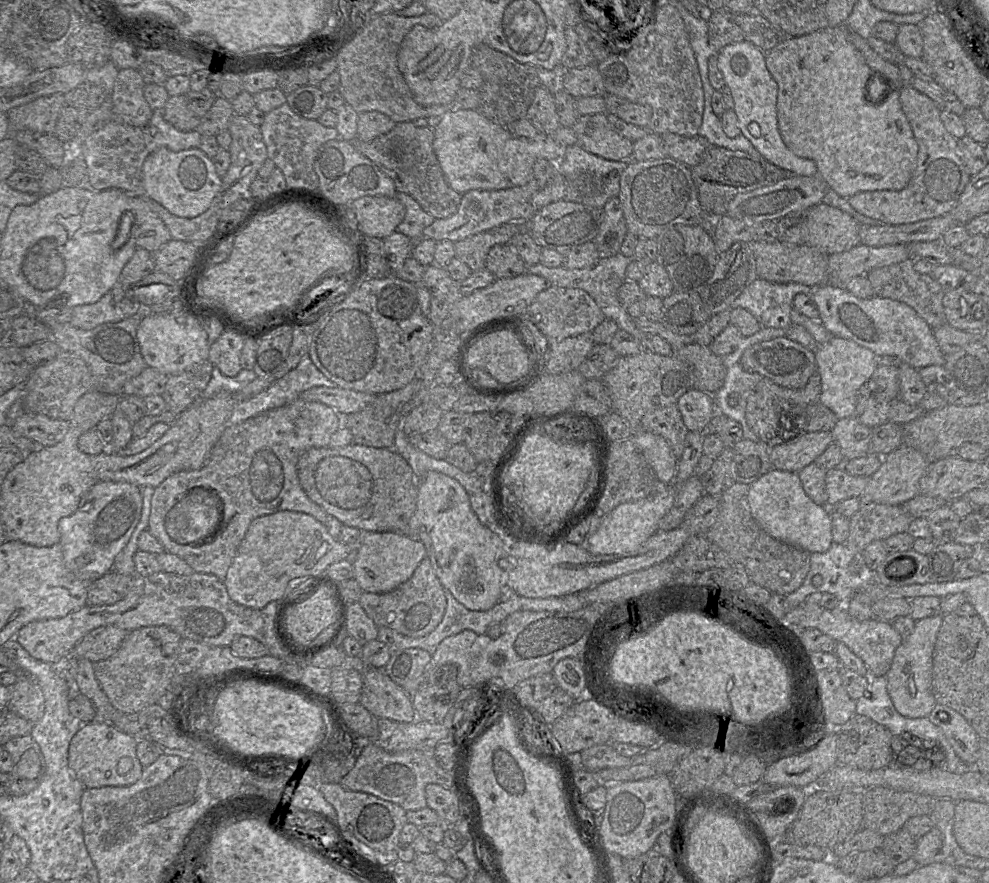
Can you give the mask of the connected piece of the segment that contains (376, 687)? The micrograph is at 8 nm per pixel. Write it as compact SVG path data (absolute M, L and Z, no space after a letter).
M366 667L362 671L359 703L377 718L404 723L418 719L411 695L395 683L383 669Z

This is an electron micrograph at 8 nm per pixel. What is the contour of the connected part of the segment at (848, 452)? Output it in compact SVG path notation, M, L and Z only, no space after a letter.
M856 417L838 419L831 433L846 460L867 455L872 428L862 424Z

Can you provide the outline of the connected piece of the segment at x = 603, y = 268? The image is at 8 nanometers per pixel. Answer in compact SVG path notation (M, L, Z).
M621 252L609 257L601 257L596 265L590 268L548 267L542 263L527 266L526 272L544 277L550 285L562 288L582 289L595 300L606 318L614 320L619 329L639 339L642 343L643 333L636 327L634 319L627 313L619 301L618 290L626 281L626 268L634 257L626 257Z

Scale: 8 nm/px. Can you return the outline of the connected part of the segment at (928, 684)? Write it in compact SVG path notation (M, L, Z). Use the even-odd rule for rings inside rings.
M943 615L915 621L912 633L896 649L886 674L887 692L899 714L906 718L926 718L936 701L932 692L932 660L936 638Z

